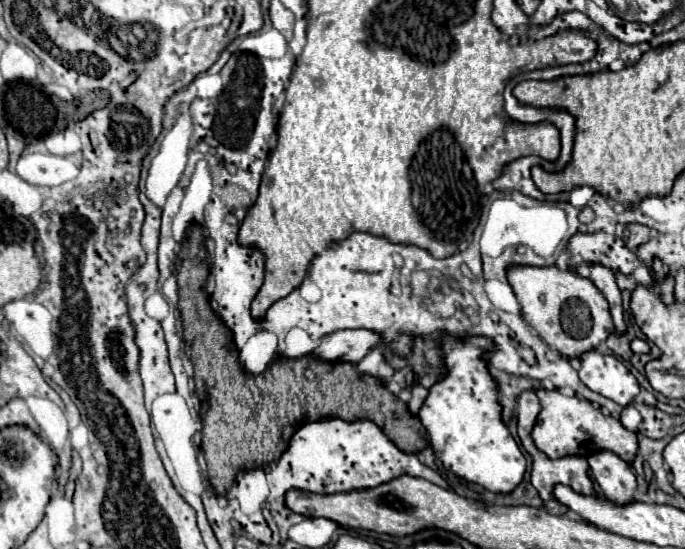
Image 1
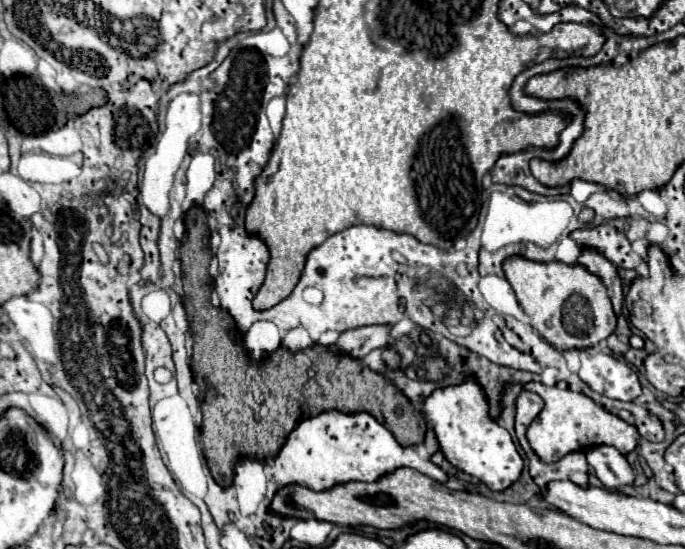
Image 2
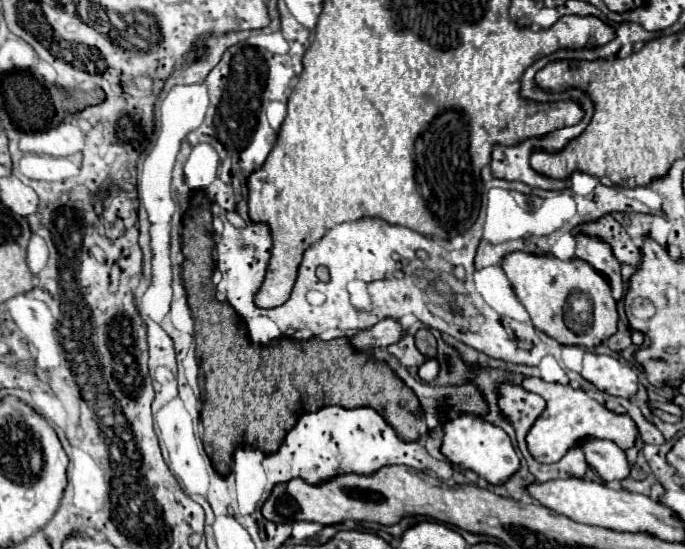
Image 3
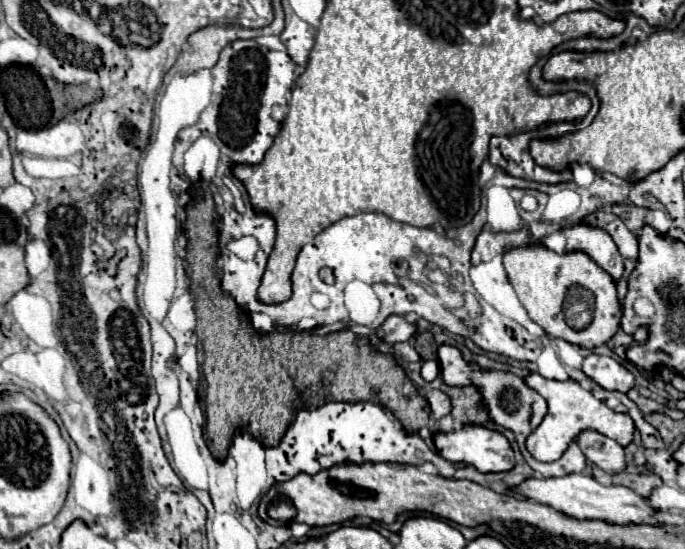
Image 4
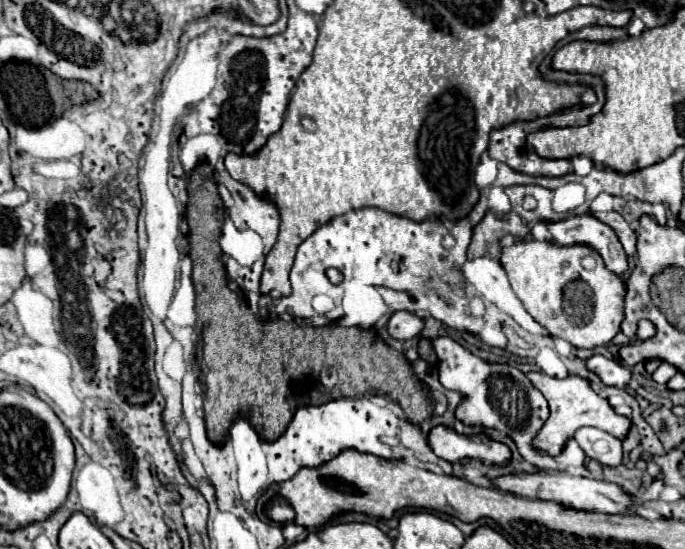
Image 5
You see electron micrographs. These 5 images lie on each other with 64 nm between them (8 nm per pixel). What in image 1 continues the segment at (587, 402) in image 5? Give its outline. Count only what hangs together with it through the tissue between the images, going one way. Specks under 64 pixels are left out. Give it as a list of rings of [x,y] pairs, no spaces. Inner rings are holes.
[[[538,388],[536,394],[540,398],[542,410],[532,428],[532,440],[536,448],[540,448],[540,452],[544,452],[548,458],[556,460],[570,454],[588,458],[600,450],[612,450],[626,462],[634,460],[638,452],[636,432],[624,428],[620,420],[612,416],[604,416],[588,400],[582,400],[578,396],[564,396],[558,390],[544,390],[544,388]]]

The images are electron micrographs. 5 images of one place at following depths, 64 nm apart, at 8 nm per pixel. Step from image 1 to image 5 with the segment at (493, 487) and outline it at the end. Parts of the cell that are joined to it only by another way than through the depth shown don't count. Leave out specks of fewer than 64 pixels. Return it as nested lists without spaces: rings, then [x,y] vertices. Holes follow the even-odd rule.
[[[436,426],[428,432],[426,440],[434,454],[448,462],[458,462],[462,458],[478,458],[484,464],[506,464],[510,460],[510,450],[504,444],[492,442],[484,434],[464,436],[456,434],[452,428]]]

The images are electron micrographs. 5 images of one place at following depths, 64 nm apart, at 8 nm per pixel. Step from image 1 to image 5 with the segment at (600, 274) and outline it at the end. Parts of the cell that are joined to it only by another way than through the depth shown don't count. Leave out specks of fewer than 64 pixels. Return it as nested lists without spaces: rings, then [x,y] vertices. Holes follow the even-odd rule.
[[[592,214],[572,216],[566,220],[546,220],[546,228],[552,232],[558,244],[570,246],[570,244],[588,244],[594,250],[600,252],[600,256],[606,262],[606,268],[610,268],[614,274],[622,274],[628,268],[628,256],[624,252],[624,246],[618,240],[618,234]]]

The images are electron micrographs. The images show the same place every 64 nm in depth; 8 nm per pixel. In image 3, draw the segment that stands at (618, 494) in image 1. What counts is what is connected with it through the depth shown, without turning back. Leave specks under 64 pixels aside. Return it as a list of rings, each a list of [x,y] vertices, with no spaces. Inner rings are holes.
[[[588,436],[580,448],[586,462],[600,474],[602,480],[622,480],[630,474],[624,450],[612,444],[612,440],[592,440],[592,436]]]

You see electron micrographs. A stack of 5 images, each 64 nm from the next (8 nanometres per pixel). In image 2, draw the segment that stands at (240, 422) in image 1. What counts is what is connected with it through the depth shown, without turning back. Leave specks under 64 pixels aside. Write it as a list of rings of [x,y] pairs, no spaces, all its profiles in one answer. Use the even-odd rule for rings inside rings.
[[[194,206],[190,212],[186,212],[184,226],[186,234],[180,242],[180,260],[184,308],[194,340],[192,368],[196,374],[204,374],[206,382],[200,404],[204,414],[202,446],[208,468],[220,486],[230,486],[234,464],[240,456],[258,460],[276,456],[284,446],[286,436],[294,430],[294,424],[306,416],[320,414],[320,410],[364,410],[382,422],[402,446],[424,442],[424,416],[414,408],[402,390],[398,390],[384,374],[366,368],[360,358],[344,360],[348,354],[334,354],[328,346],[314,344],[300,352],[290,352],[286,346],[280,346],[260,362],[252,360],[242,344],[240,330],[236,328],[232,316],[226,310],[210,304],[212,284],[208,264],[212,260],[212,252],[206,210],[202,206]]]

